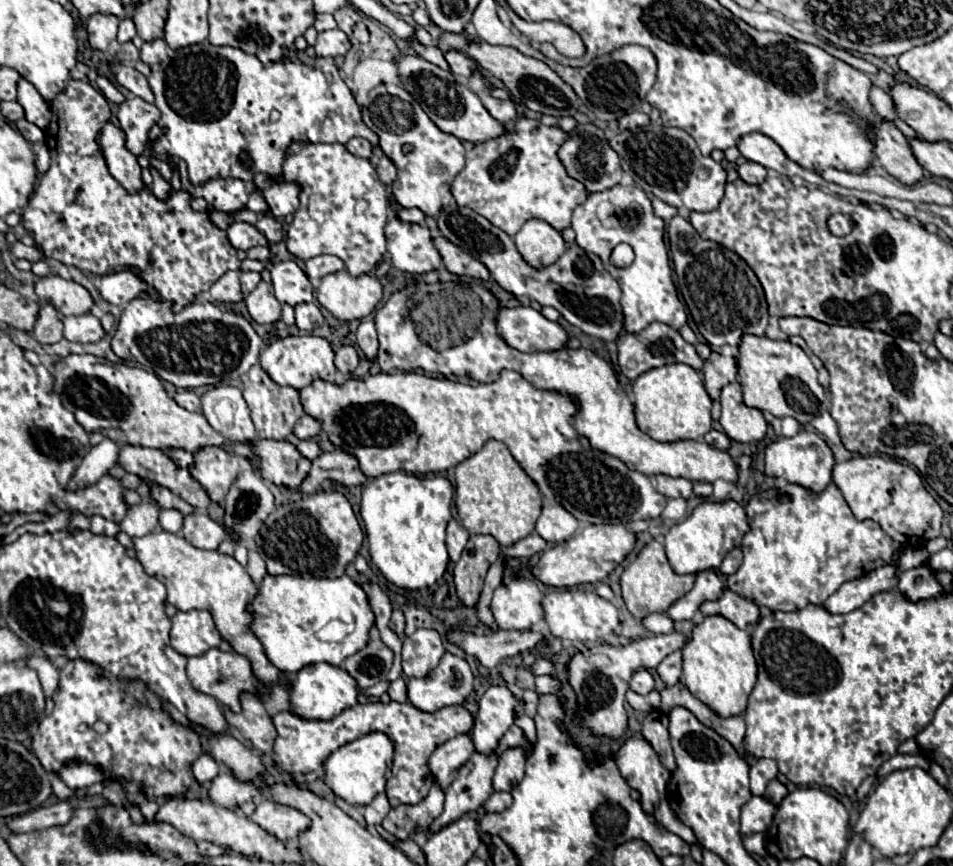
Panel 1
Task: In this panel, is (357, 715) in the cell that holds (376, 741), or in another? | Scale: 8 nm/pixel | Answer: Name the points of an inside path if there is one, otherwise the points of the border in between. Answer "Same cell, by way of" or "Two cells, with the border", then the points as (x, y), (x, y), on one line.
Two cells, with the border (335, 752), (344, 744), (368, 735), (370, 732), (385, 732), (385, 735), (391, 736), (393, 743), (395, 743), (392, 777), (389, 777), (389, 779)

